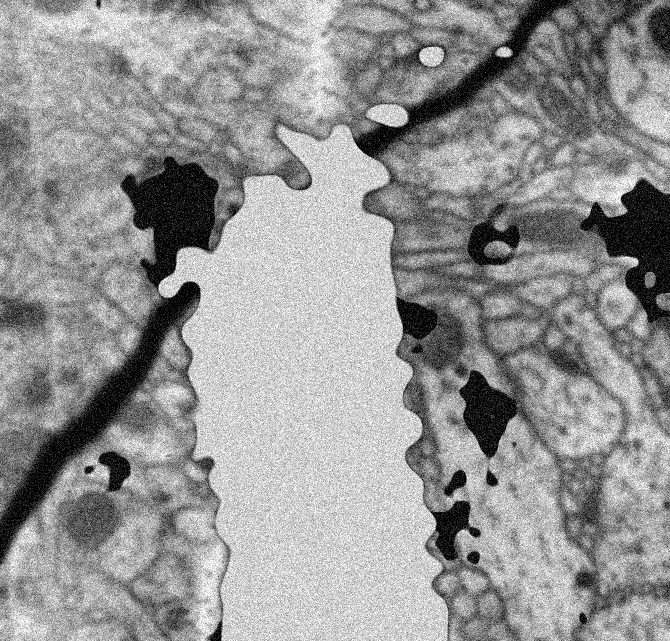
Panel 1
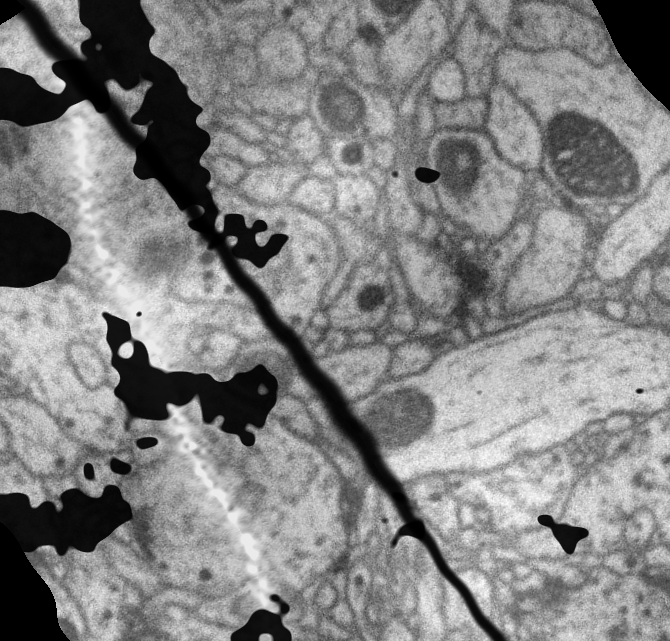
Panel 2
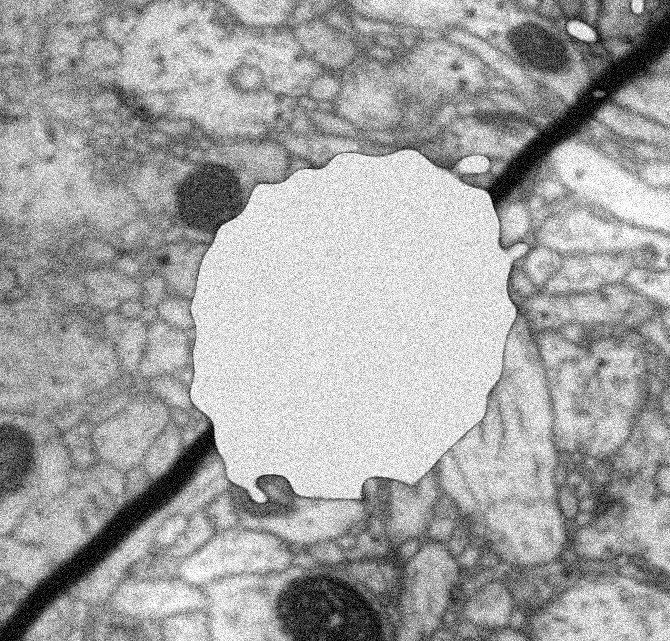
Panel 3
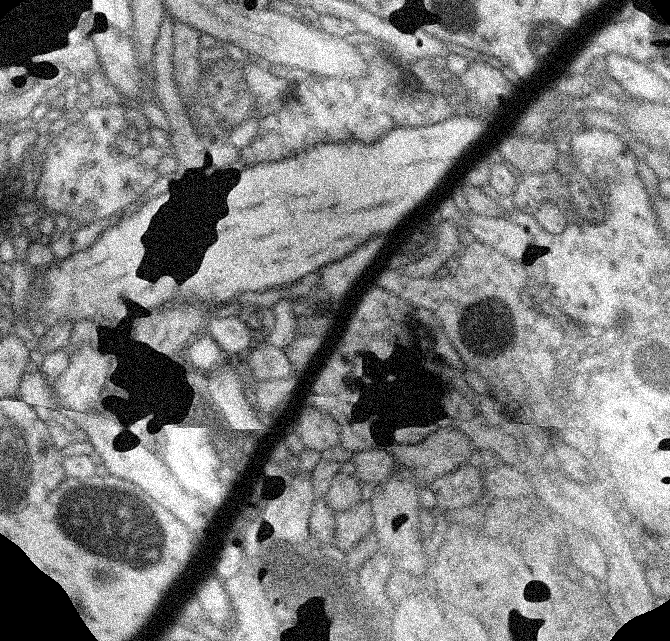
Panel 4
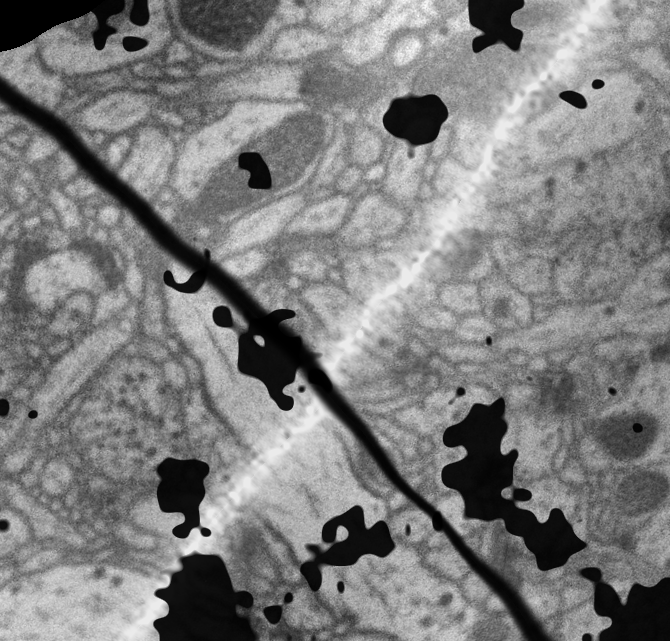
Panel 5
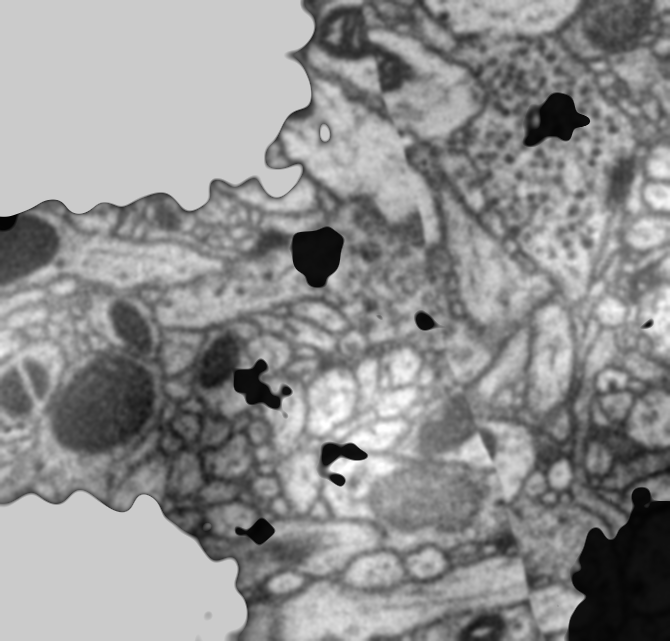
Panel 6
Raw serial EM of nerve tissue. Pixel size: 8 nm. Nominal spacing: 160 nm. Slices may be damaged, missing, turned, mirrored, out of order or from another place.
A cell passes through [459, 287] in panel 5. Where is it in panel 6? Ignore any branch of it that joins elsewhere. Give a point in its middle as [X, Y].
[178, 350]

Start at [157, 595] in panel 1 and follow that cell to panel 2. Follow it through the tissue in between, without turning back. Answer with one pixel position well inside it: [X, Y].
[476, 45]

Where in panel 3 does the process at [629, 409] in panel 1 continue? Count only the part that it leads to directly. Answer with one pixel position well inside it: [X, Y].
[655, 529]

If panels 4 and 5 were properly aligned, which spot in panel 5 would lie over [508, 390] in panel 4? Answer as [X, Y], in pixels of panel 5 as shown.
[541, 387]

